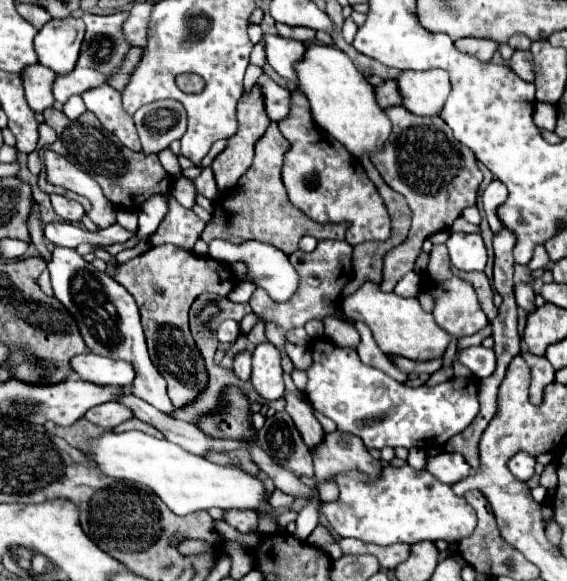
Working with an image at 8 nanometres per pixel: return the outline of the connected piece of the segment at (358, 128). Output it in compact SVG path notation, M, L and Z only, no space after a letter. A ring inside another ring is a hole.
M311 41L305 45L305 53L301 61L295 63L297 73L297 87L311 103L311 113L315 123L333 139L345 145L349 153L355 157L363 153L379 151L381 145L387 141L391 133L391 121L377 107L375 91L353 65L353 61L341 51L331 45L321 45Z

